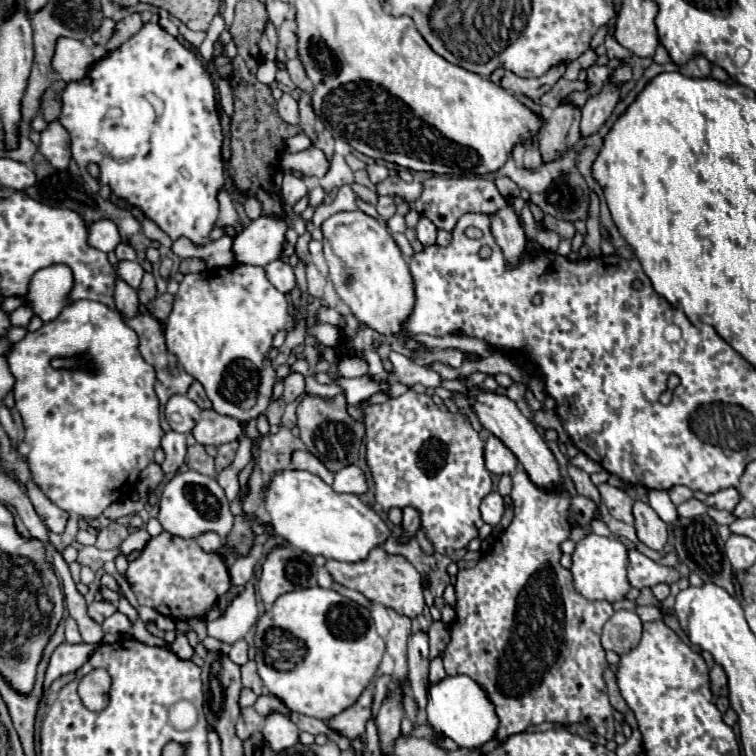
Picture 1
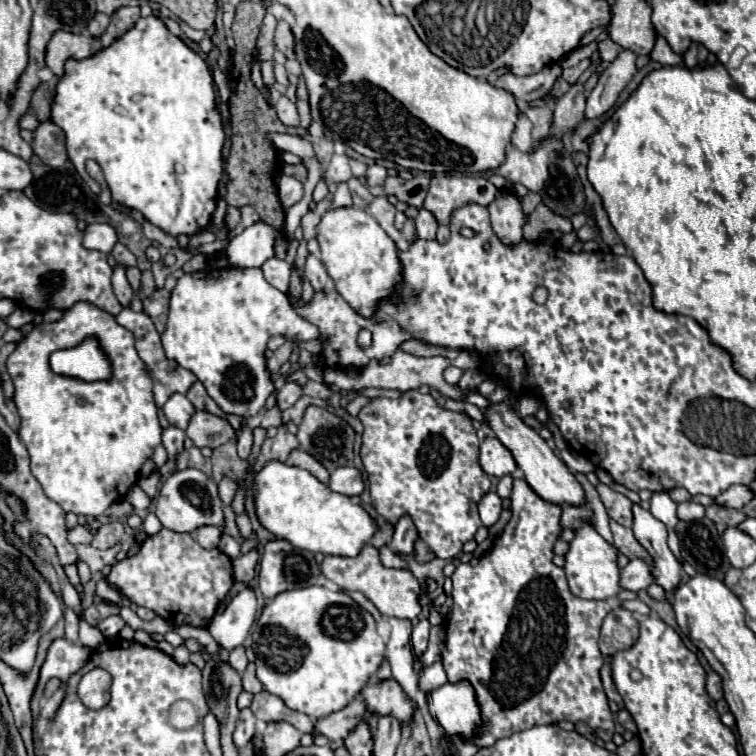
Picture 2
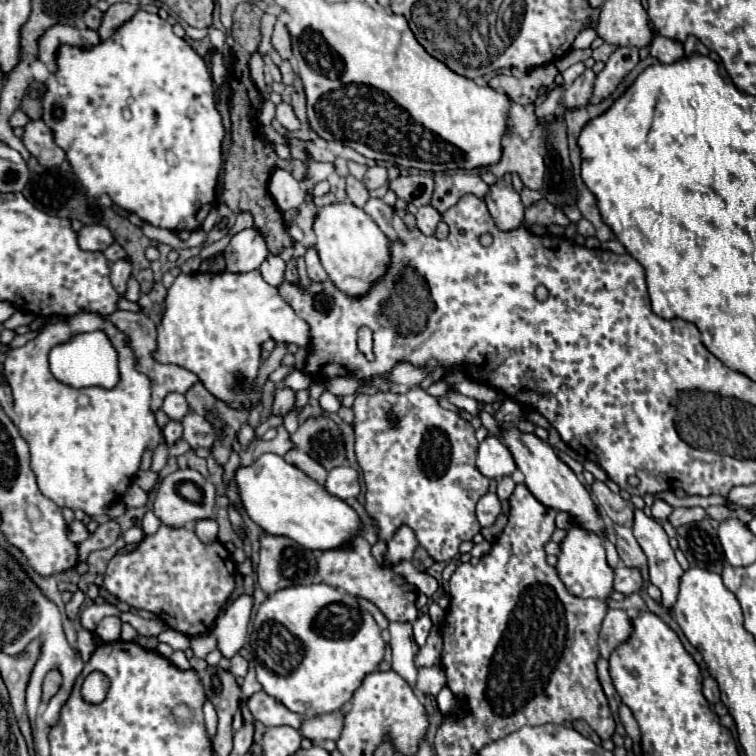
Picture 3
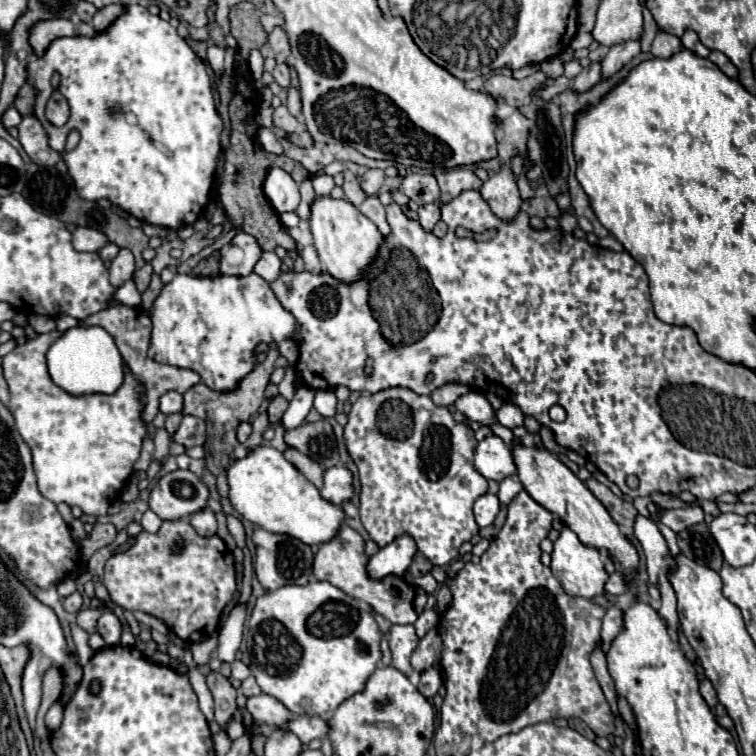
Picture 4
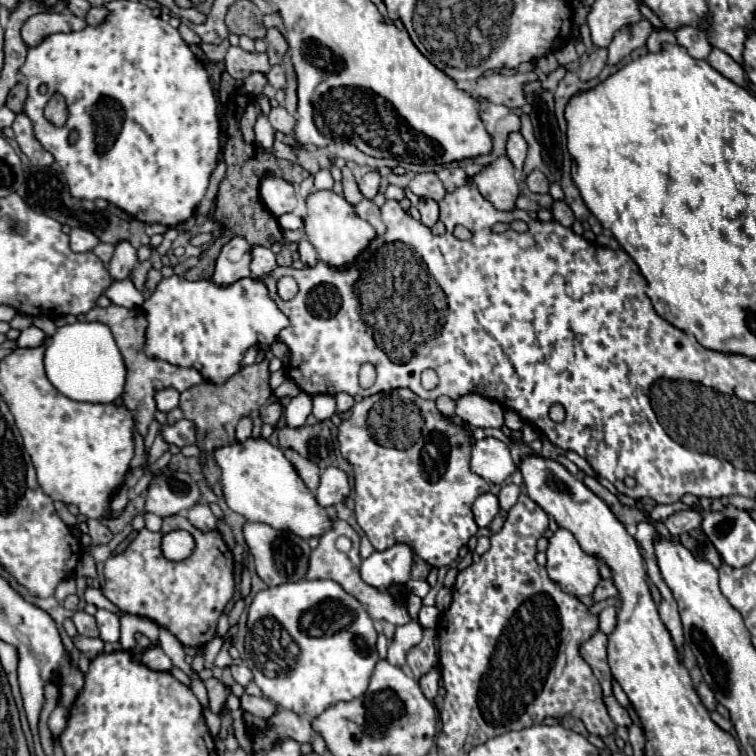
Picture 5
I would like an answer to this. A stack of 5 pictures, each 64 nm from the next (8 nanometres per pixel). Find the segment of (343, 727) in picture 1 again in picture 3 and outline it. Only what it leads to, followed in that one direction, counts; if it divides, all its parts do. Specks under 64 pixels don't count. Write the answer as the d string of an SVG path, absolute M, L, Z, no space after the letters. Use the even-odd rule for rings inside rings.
M330 712L330 714L306 718L304 728L300 728L298 732L302 734L302 738L320 744L326 738L336 740L340 736L340 730L342 730L342 712Z

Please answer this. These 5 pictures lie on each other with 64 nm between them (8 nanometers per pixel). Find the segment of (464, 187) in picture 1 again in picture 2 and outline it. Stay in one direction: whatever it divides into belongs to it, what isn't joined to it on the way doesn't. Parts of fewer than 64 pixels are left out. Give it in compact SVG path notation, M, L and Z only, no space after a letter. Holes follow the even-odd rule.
M456 172L452 176L434 174L431 178L424 208L430 210L440 224L448 224L452 210L460 208L462 204L478 202L488 206L498 194L498 190L481 175L470 176Z

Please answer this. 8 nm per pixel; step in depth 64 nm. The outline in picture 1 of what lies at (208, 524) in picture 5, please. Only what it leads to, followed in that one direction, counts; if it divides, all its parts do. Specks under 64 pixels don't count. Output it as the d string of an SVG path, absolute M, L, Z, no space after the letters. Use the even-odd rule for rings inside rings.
M204 532L204 536L196 536L194 540L200 544L204 552L220 552L222 548L222 540L220 536L216 536L216 532Z

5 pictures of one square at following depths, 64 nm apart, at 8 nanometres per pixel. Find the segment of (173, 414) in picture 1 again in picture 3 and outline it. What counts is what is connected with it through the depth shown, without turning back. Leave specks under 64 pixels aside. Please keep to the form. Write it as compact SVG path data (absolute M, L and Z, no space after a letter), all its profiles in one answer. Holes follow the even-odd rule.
M170 392L170 394L164 398L162 410L168 414L168 418L182 420L182 418L188 414L188 404L186 404L186 398L184 398L182 394L178 394L178 392Z

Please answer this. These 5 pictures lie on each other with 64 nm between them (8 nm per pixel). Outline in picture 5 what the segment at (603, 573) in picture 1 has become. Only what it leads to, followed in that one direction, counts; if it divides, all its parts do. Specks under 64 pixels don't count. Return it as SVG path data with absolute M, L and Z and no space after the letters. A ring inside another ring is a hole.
M558 528L548 540L546 558L550 580L556 582L566 594L588 596L600 582L598 558L586 554L566 528Z

